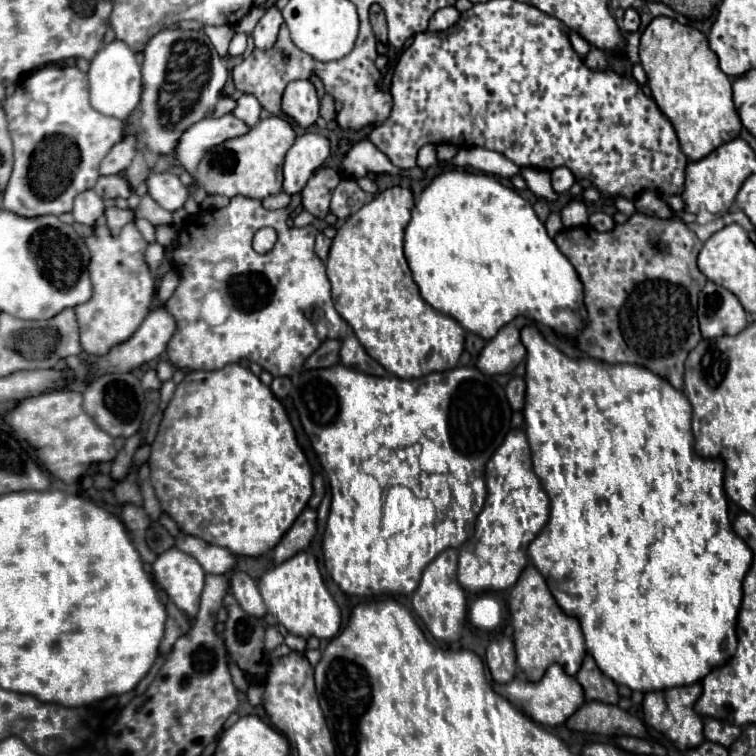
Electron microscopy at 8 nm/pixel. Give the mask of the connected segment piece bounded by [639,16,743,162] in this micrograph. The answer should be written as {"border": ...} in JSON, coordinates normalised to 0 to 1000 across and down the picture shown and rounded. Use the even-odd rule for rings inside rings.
{"border":[[[869,21],[848,45],[845,71],[864,132],[890,164],[901,198],[911,212],[927,212],[978,180],[983,167],[970,140],[967,106],[951,90],[951,79],[938,63],[933,45],[890,24]]]}

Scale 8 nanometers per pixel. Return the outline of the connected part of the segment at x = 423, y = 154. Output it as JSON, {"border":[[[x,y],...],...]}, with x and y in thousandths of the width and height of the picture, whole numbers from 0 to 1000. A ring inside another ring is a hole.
{"border":[[[562,190],[557,198],[554,198],[554,206],[552,206],[552,220],[554,222],[567,222],[578,214],[578,198],[573,190]]]}

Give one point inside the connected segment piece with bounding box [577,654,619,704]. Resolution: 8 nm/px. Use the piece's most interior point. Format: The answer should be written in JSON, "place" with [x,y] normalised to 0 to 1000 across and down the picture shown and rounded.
{"place":[790,907]}

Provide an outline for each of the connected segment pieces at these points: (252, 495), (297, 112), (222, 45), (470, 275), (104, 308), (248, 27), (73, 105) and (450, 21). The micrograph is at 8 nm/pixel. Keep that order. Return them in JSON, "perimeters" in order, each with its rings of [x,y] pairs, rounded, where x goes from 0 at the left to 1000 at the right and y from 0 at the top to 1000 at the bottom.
{"perimeters":[[[[303,481],[300,487],[279,489],[279,492],[269,492],[269,489],[250,492],[242,500],[242,505],[234,508],[234,516],[231,516],[226,532],[221,534],[216,553],[210,558],[210,571],[205,577],[205,585],[200,587],[197,619],[200,619],[200,640],[205,646],[210,667],[216,672],[216,677],[221,677],[234,690],[239,704],[261,709],[261,712],[266,712],[276,720],[284,720],[284,722],[295,722],[295,725],[300,725],[300,728],[306,728],[308,733],[316,733],[316,735],[345,735],[345,733],[353,733],[356,728],[361,728],[364,720],[382,701],[382,696],[390,690],[390,685],[401,677],[401,672],[406,669],[406,664],[414,653],[411,619],[409,619],[403,601],[398,598],[398,593],[390,582],[390,571],[385,566],[385,558],[382,558],[372,532],[361,524],[356,511],[345,508],[345,503],[329,487],[316,484],[316,481]]],[[[390,106],[377,116],[374,148],[398,169],[409,169],[422,156],[422,130],[409,106]]],[[[269,34],[266,42],[276,48],[279,58],[290,69],[290,74],[300,74],[300,61],[303,61],[308,45],[311,45],[306,34]]],[[[607,225],[578,230],[560,249],[544,278],[544,291],[536,302],[536,341],[560,397],[642,450],[684,418],[716,426],[750,444],[761,444],[761,434],[766,434],[766,418],[771,418],[771,376],[766,376],[761,354],[734,328],[705,272],[647,230]]],[[[176,294],[165,296],[157,312],[149,312],[142,299],[128,299],[112,323],[120,333],[118,365],[123,373],[123,392],[118,399],[99,405],[99,415],[107,437],[107,460],[120,471],[136,471],[184,434],[202,399],[205,368],[192,347],[194,320]]],[[[343,11],[332,13],[332,19],[329,19],[324,26],[319,26],[319,29],[316,29],[316,34],[311,34],[311,37],[313,37],[313,42],[332,42],[332,40],[335,40],[335,34],[340,32],[340,26],[348,21],[348,16],[351,16],[351,13],[343,13]]],[[[65,85],[46,93],[4,138],[20,196],[20,220],[4,278],[25,286],[81,286],[94,280],[102,257],[126,246],[131,217],[163,183],[165,161],[126,148],[115,127],[115,98],[102,87]]],[[[591,8],[591,11],[583,11],[573,19],[573,24],[567,26],[567,40],[570,42],[583,42],[583,40],[591,40],[602,32],[602,26],[607,26],[607,16],[602,8]]]]}

